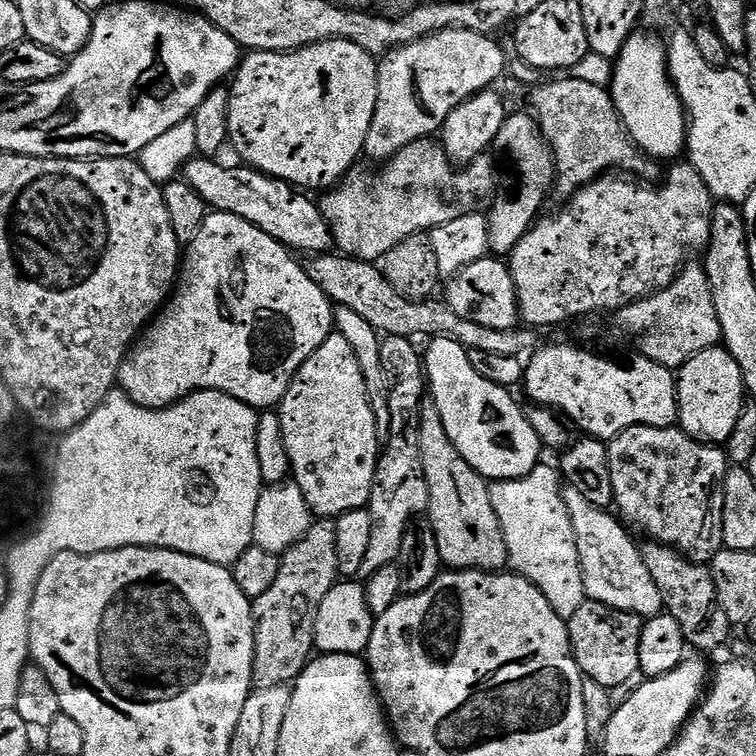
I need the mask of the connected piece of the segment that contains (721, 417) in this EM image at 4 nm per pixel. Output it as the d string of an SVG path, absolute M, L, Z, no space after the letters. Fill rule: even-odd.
M717 346L702 350L702 354L694 354L694 358L690 358L690 362L679 369L676 397L678 427L687 436L703 444L727 445L746 403L742 370L738 370L738 362L734 362L727 348Z

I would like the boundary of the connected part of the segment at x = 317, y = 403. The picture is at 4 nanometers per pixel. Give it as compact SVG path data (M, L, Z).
M338 334L330 335L326 342L322 342L322 346L318 346L318 350L314 350L314 354L310 354L310 358L306 358L286 390L278 411L282 422L282 438L286 442L286 454L290 454L291 479L302 490L306 506L310 506L313 517L335 518L359 508L367 509L382 441L376 433L374 410L370 410L362 366L358 366L358 358L354 358L354 350L350 342L346 342L346 338Z

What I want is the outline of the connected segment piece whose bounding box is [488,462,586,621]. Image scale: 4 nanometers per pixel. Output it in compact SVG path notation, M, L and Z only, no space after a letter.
M547 462L537 464L533 472L517 480L498 480L488 485L494 514L498 514L498 522L506 538L511 571L524 576L534 587L542 590L546 602L554 606L554 614L567 621L578 611L578 606L584 604L586 597L578 542L574 538L574 522L570 522L564 490L559 471Z

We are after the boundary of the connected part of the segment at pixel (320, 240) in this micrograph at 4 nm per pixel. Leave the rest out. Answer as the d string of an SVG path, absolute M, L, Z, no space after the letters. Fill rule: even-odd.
M197 155L188 161L182 169L182 179L202 198L209 209L223 212L225 216L237 216L250 222L258 230L270 234L285 249L305 252L311 258L333 251L332 231L326 222L319 203L311 200L307 191L294 184L287 184L282 178L257 172L255 168L239 166L231 168L228 164L219 164L216 158Z

